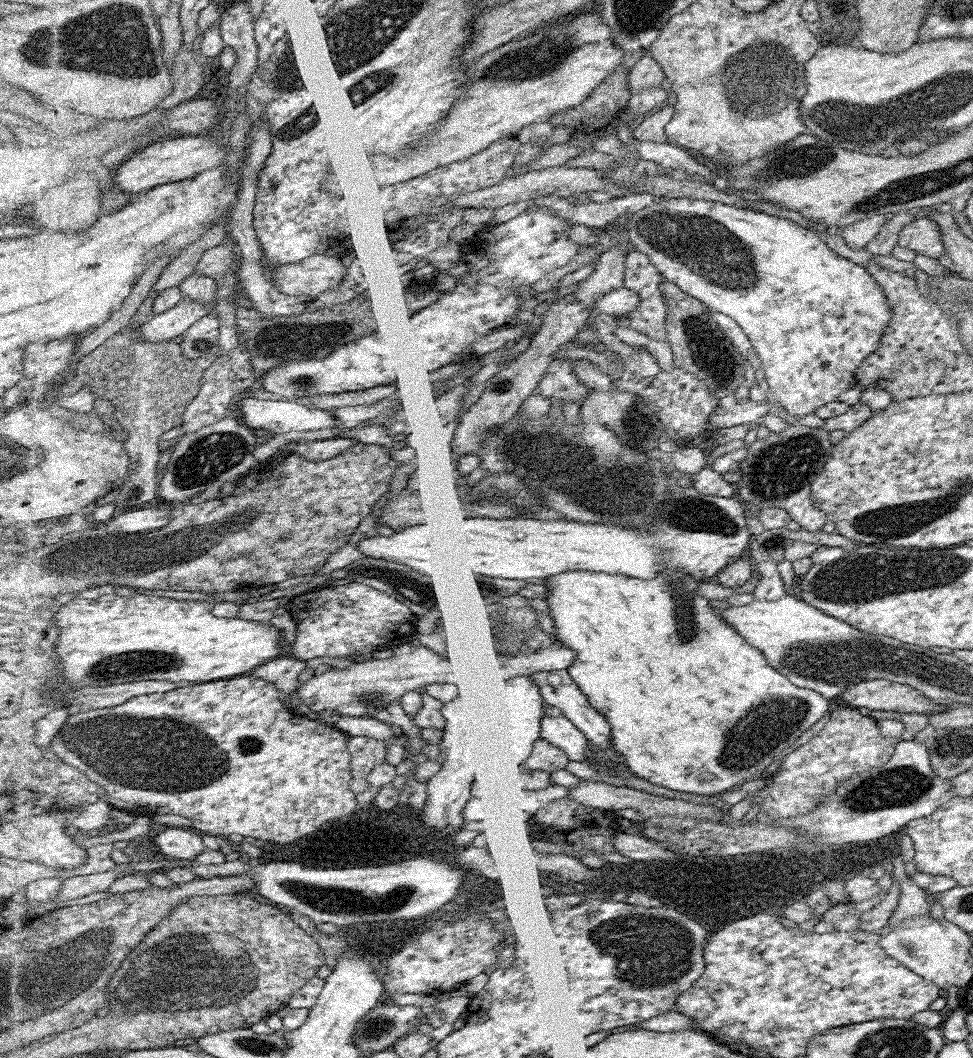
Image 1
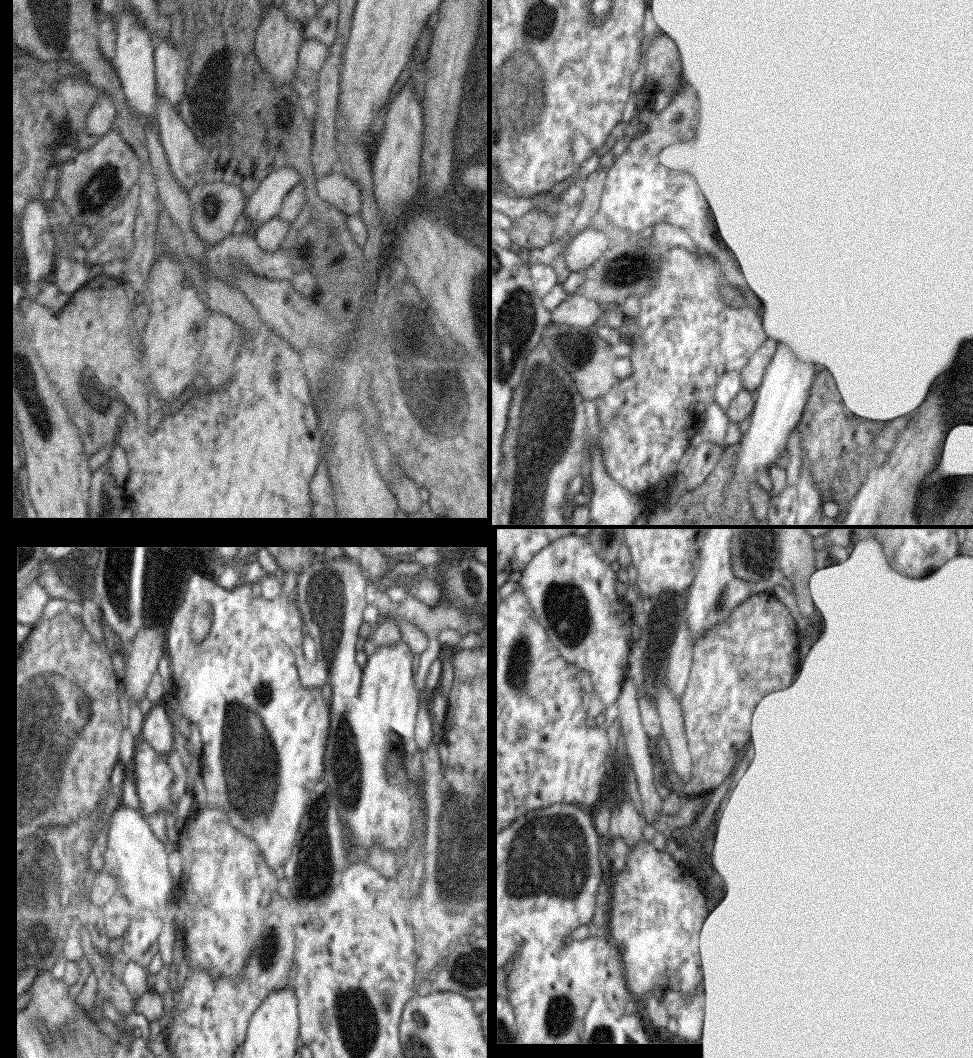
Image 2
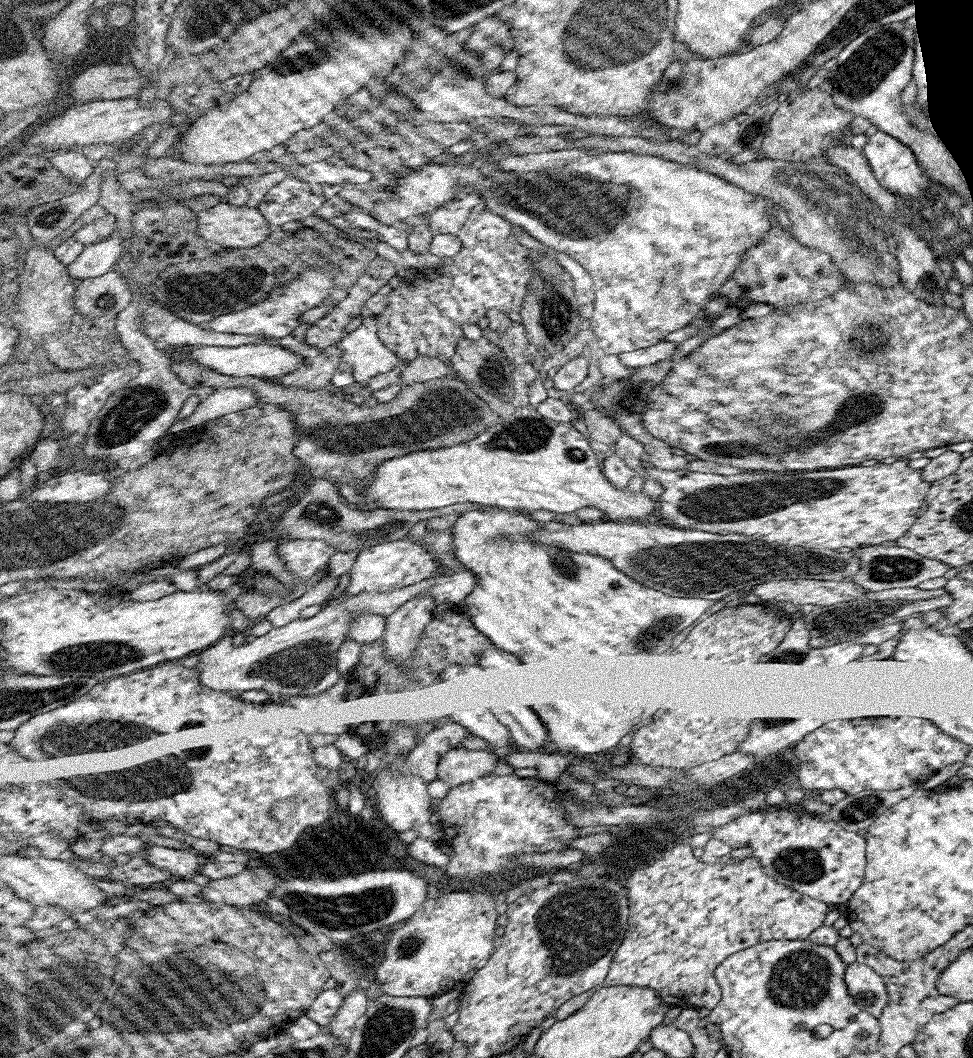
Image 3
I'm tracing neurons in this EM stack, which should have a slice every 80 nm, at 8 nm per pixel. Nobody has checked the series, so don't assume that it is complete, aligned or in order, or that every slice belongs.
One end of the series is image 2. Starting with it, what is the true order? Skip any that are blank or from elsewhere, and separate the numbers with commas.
2, 3, 1

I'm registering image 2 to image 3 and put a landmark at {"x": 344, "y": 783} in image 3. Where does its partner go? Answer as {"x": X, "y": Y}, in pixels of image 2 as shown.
{"x": 243, "y": 572}

